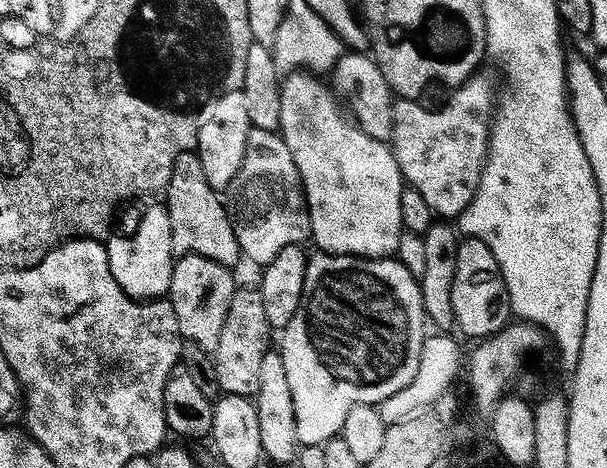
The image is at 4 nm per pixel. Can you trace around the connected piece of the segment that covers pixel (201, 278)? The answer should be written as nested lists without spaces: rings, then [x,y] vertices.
[[[186,253],[187,255],[175,262],[172,269],[171,287],[168,292],[170,307],[176,313],[176,325],[180,325],[180,333],[187,344],[195,343],[200,350],[212,353],[216,345],[220,345],[220,329],[224,329],[224,317],[228,313],[228,305],[232,301],[236,284],[230,274],[231,268],[220,265],[203,255]]]

